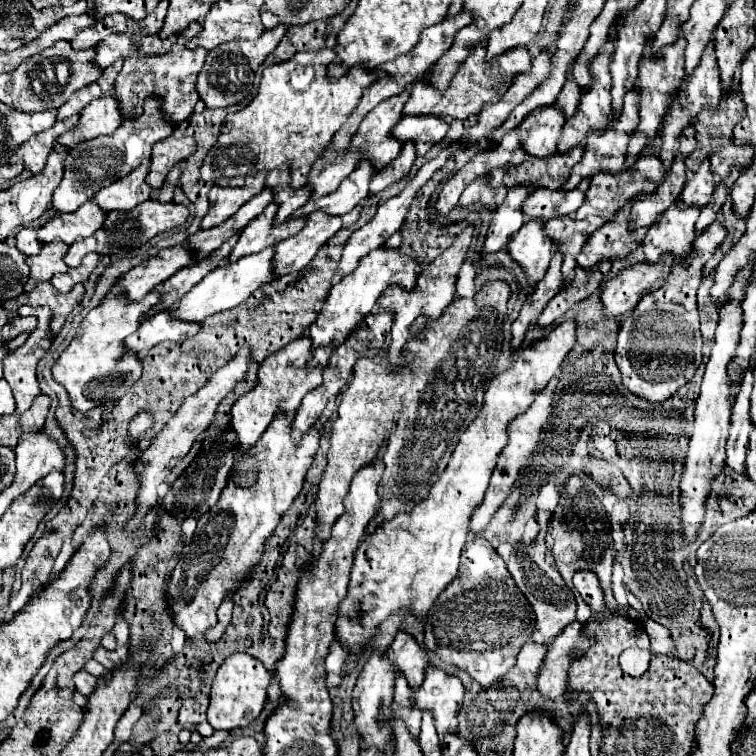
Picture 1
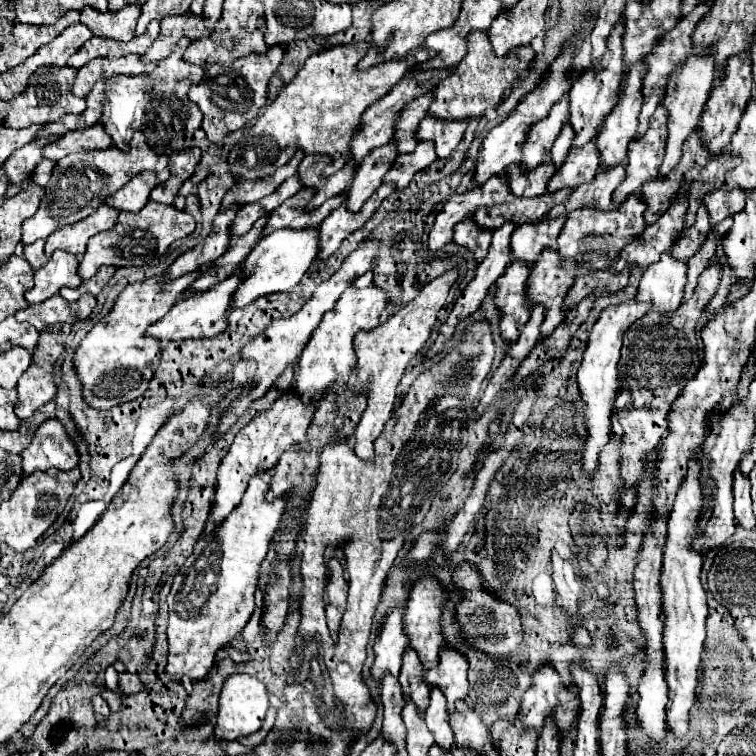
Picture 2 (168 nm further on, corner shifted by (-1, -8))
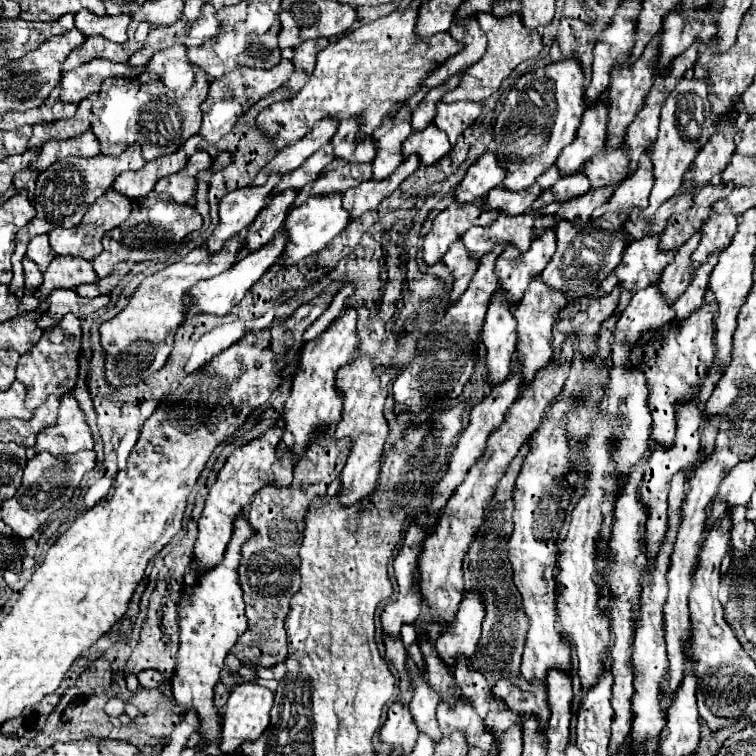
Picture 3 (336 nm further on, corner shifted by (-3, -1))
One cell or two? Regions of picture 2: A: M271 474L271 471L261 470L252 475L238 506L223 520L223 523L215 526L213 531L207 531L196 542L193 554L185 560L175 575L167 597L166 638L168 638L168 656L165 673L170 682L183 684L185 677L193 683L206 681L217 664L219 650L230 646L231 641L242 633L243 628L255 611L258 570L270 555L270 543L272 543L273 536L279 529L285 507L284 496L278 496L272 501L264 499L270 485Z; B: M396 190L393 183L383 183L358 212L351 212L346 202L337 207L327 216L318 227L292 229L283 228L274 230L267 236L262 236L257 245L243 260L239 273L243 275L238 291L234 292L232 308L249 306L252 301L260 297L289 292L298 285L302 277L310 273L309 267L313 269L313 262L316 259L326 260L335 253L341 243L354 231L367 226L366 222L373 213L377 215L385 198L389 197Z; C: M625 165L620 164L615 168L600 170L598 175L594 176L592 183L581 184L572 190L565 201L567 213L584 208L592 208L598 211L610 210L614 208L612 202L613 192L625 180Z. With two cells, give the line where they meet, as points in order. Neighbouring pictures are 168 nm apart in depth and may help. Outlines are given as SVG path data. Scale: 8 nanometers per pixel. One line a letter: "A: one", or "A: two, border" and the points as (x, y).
A: one
B: two, border (318, 227), (319, 243), (318, 258)
C: one

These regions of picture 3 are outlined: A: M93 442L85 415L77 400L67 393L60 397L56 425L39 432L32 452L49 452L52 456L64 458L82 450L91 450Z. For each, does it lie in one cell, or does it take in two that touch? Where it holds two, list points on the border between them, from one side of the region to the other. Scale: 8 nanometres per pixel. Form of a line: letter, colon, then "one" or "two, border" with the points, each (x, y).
A: one

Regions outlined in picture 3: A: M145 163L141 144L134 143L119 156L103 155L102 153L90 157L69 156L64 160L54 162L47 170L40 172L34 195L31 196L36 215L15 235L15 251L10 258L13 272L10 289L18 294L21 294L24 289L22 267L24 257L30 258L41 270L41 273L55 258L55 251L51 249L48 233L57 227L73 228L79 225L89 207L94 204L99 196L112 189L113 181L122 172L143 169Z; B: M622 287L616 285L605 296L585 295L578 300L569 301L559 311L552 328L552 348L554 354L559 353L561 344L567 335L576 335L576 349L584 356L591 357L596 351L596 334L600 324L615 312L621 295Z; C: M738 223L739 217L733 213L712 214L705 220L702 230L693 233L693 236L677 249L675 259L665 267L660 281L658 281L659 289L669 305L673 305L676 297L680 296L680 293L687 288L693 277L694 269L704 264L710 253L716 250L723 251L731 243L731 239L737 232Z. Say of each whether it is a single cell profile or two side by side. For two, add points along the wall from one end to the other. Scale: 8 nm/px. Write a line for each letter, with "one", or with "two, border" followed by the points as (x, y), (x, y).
A: two, border (47, 234), (37, 234), (28, 242), (25, 252), (26, 256)
B: one
C: two, border (701, 230), (700, 239), (691, 254), (691, 266), (693, 269)

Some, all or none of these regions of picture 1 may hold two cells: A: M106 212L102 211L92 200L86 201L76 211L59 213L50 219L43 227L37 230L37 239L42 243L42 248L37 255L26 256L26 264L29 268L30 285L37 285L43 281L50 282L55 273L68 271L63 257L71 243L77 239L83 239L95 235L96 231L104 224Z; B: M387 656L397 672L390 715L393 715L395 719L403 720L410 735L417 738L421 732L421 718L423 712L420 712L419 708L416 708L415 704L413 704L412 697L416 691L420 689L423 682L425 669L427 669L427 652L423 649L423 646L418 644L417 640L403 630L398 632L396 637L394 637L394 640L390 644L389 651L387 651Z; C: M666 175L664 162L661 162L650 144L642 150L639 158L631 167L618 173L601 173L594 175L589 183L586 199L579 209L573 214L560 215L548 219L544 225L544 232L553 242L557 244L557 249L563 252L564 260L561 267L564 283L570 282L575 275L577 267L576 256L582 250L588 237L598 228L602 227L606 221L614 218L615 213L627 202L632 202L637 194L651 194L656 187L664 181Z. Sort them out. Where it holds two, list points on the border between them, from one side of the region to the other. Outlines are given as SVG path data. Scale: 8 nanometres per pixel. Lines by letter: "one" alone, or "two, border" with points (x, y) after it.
A: two, border (42, 244), (52, 239), (58, 239), (68, 246)
B: two, border (397, 674), (401, 674), (406, 679), (412, 696)
C: two, border (573, 214), (578, 219), (585, 218), (588, 215), (598, 215), (605, 221)

